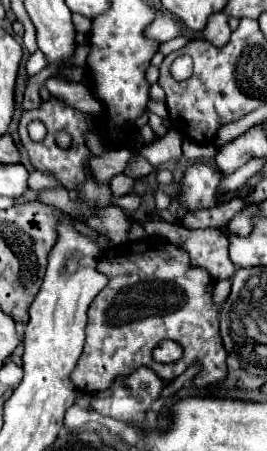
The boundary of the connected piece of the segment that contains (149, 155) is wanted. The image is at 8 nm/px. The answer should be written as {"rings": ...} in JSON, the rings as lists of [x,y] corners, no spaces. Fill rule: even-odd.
{"rings":[[[170,128],[156,144],[152,146],[142,146],[140,148],[140,154],[152,164],[152,166],[160,166],[162,162],[170,160],[170,158],[180,158],[182,154],[182,140],[184,136],[178,134],[174,128]]]}

